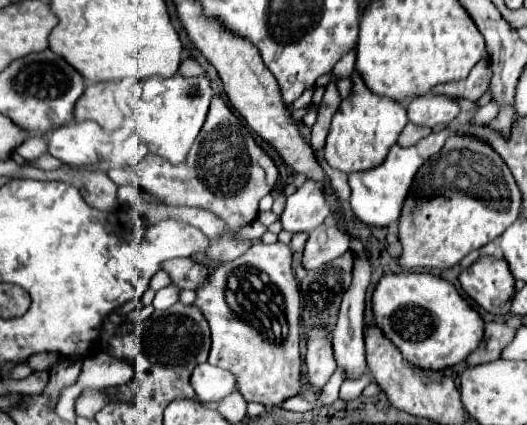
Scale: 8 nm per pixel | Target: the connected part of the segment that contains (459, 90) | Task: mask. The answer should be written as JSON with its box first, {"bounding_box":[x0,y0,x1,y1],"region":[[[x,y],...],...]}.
{"bounding_box":[433,59,489,101],"region":[[[481,59],[465,79],[439,85],[433,91],[447,91],[449,95],[463,95],[463,99],[477,101],[479,97],[485,95],[487,89],[489,89],[489,69],[487,69],[487,59]]]}

